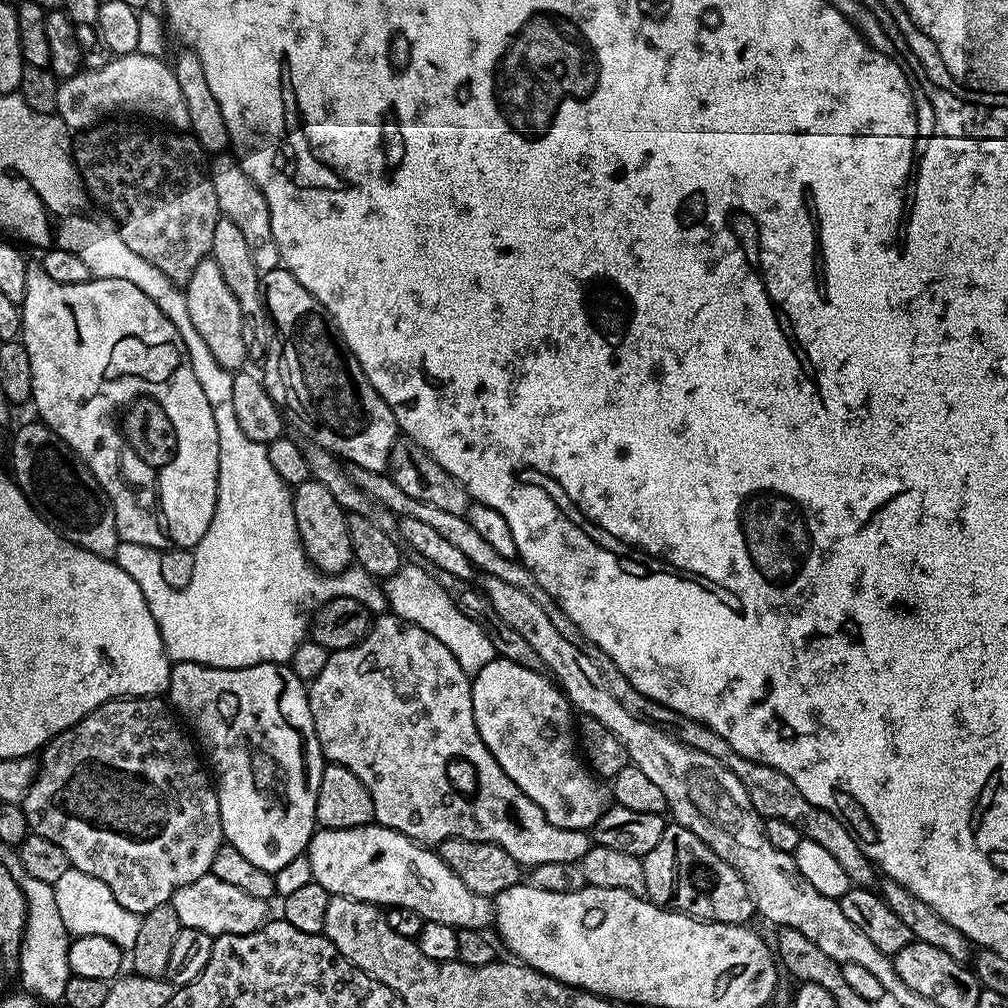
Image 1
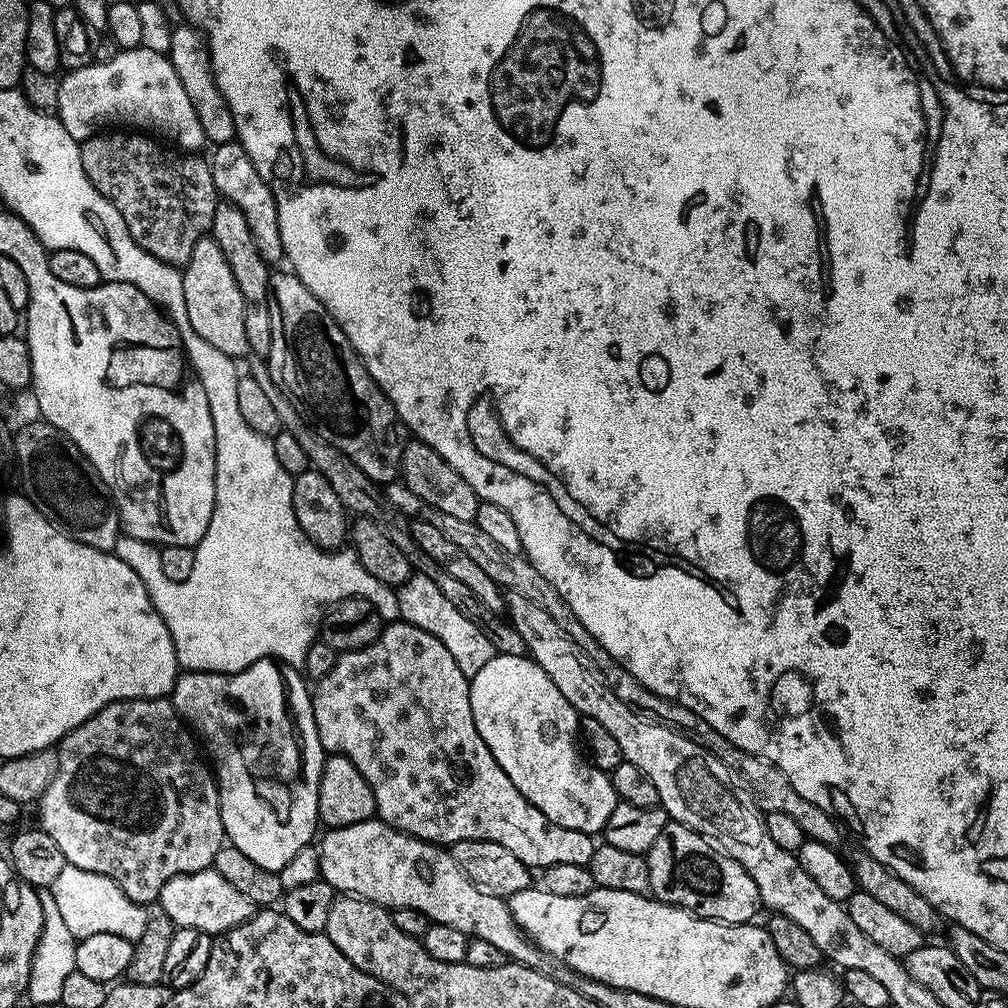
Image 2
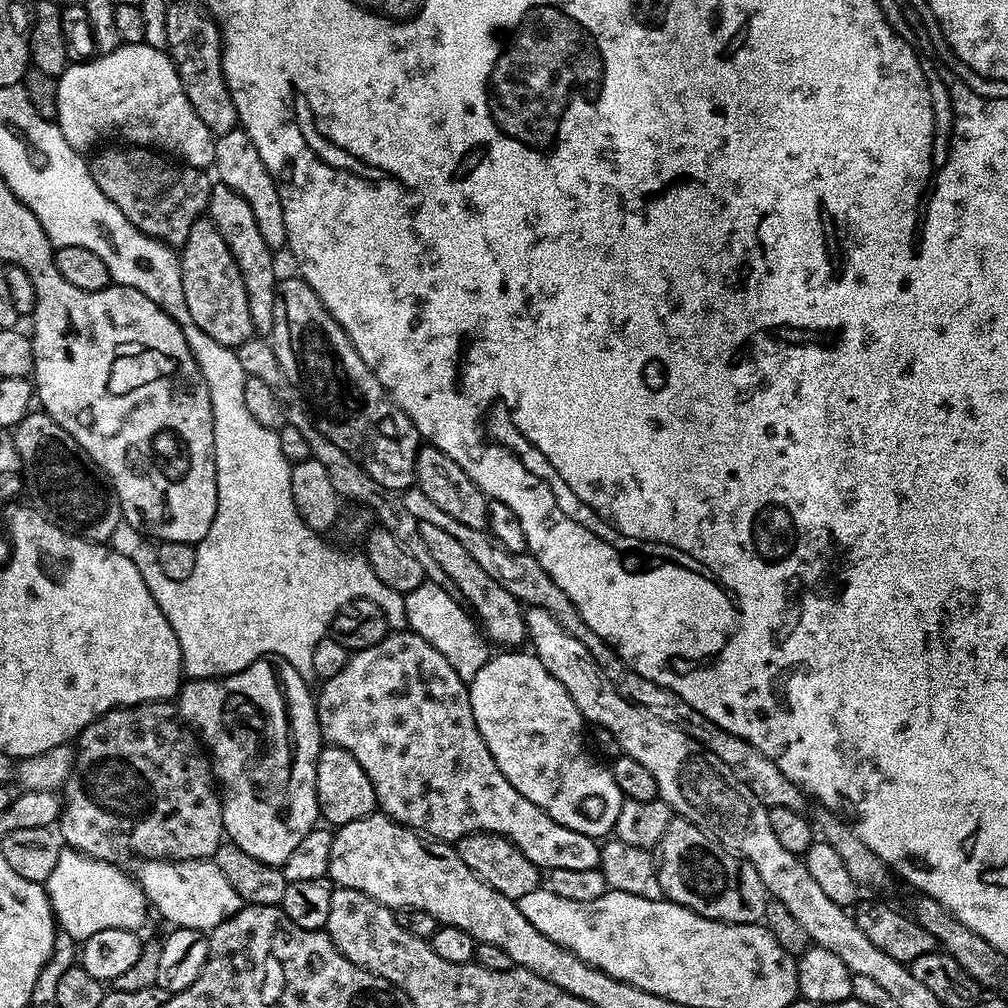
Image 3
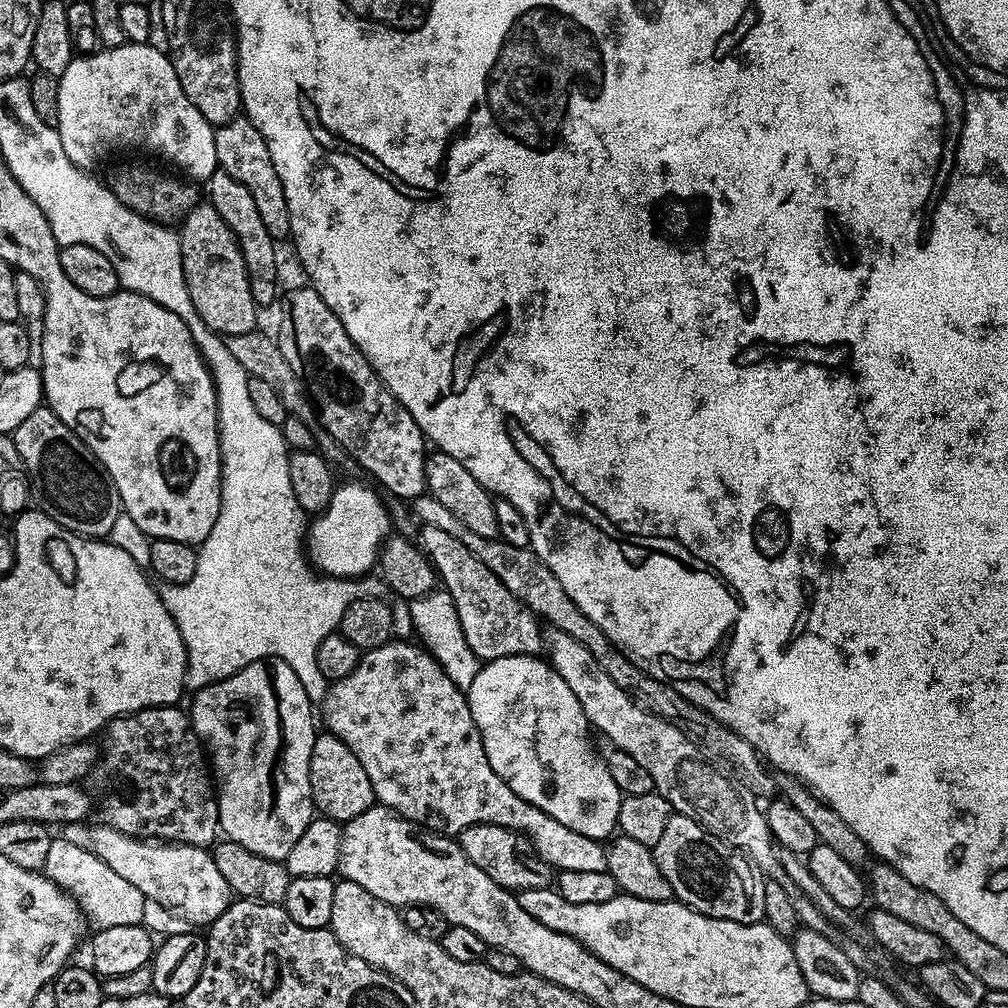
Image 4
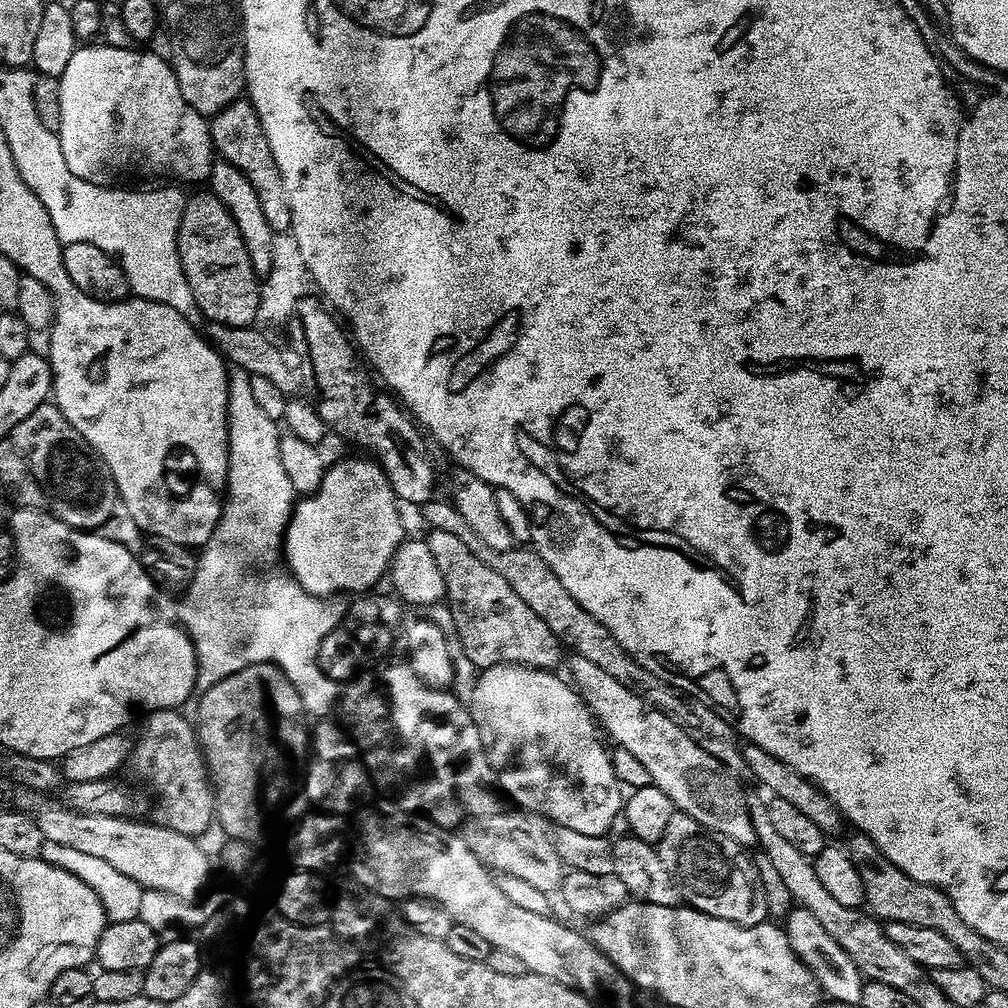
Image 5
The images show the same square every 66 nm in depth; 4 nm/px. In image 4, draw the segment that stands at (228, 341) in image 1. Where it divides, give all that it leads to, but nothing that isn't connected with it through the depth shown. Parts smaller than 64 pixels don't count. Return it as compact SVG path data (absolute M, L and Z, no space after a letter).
M201 202L190 210L190 214L179 225L178 235L182 250L182 270L186 278L186 290L190 290L190 298L194 302L194 310L198 310L198 318L210 326L219 336L246 334L257 331L256 312L258 306L254 302L254 294L250 294L250 280L246 278L246 266L242 262L242 250L226 222L222 222L222 214L214 210L214 206Z

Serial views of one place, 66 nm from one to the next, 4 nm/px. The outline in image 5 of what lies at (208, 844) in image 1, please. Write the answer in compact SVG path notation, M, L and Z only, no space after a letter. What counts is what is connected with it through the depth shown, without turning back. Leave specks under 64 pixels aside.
M170 708L147 713L146 720L148 725L132 745L130 769L137 781L148 780L147 787L154 797L151 823L200 838L214 824L216 797L193 721L183 711Z

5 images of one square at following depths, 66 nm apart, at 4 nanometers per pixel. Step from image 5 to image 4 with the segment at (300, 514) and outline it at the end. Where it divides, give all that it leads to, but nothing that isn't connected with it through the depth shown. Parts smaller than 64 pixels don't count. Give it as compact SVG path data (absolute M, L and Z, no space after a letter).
M368 484L333 487L330 502L313 519L316 520L313 524L311 521L306 532L306 555L317 573L337 578L363 578L377 567L380 547L390 535L390 521L385 501L380 501L381 493Z

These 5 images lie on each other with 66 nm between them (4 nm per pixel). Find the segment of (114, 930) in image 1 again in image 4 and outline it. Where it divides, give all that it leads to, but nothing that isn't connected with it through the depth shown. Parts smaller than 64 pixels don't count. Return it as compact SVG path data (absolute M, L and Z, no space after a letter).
M54 838L50 842L50 851L46 854L46 862L42 869L48 879L67 890L78 901L89 925L99 930L110 926L134 926L143 924L142 906L145 899L142 890L119 874L114 874L102 858L90 854L90 850L82 850L82 846L74 846L74 842L66 842L63 838Z

